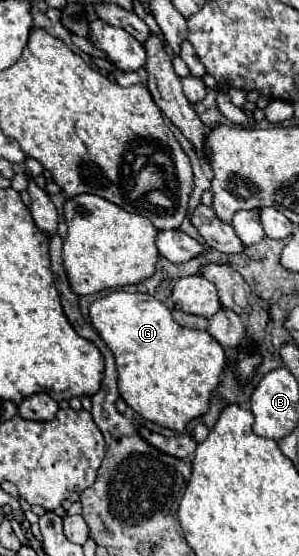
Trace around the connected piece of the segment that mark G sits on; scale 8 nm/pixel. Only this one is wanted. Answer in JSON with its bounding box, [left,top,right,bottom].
[89,291,227,431]

